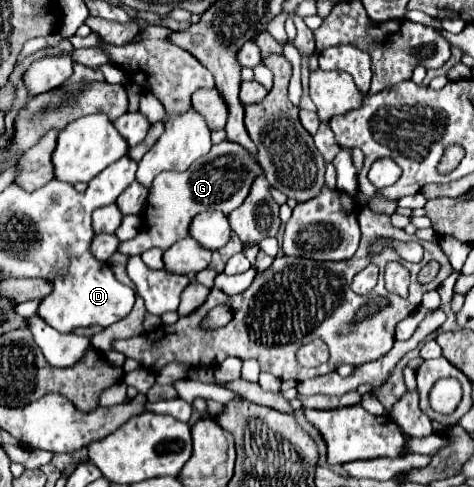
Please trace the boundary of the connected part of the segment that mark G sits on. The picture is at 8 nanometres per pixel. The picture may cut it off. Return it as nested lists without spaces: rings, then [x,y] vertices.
[[[232,141],[212,145],[210,153],[200,157],[200,161],[194,161],[188,173],[160,173],[152,183],[148,207],[142,213],[146,227],[134,239],[121,242],[118,251],[126,255],[140,255],[144,249],[150,247],[160,247],[162,251],[166,251],[172,243],[176,243],[176,239],[188,235],[188,225],[192,217],[200,211],[212,209],[228,215],[230,211],[240,207],[244,197],[248,195],[252,177],[256,177],[256,173],[262,173],[256,159],[244,147]]]

